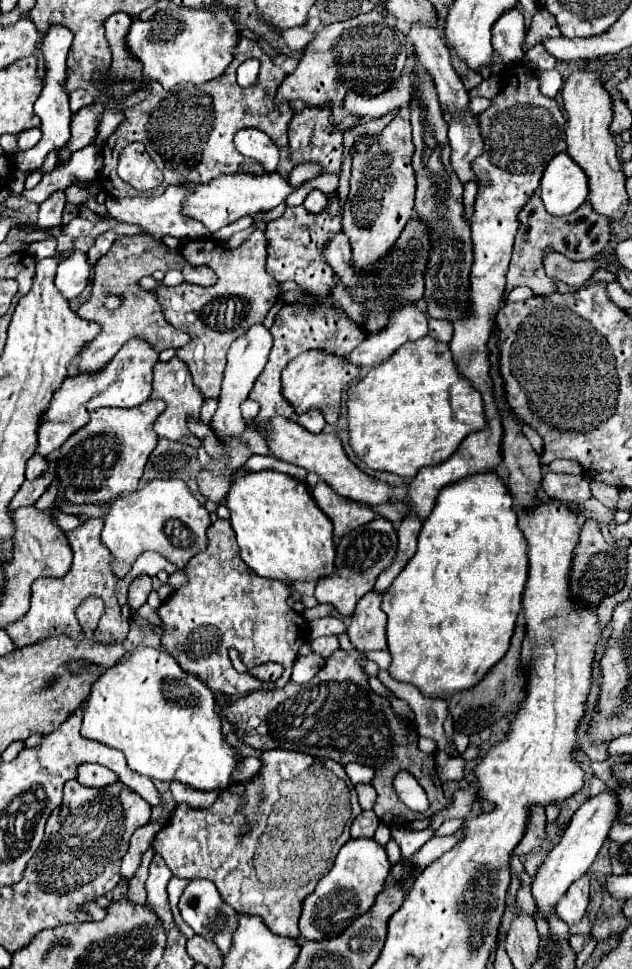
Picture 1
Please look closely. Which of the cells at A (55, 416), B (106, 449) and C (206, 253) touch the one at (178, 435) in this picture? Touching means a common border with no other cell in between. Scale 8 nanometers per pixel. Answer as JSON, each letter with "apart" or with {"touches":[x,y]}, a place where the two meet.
{"A":{"touches":[152,379]},"B":{"touches":[158,415]},"C":{"touches":[196,385]}}

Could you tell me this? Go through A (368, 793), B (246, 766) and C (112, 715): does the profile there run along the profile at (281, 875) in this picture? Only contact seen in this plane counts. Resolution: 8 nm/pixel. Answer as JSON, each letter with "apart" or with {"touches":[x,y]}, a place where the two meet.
{"A":{"touches":[357,797]},"B":{"touches":[257,774]},"C":{"touches":[229,790]}}

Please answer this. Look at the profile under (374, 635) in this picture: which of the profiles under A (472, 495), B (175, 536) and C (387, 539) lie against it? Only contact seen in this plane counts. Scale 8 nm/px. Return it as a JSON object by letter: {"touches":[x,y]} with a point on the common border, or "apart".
{"A":{"touches":[386,620]},"B":"apart","C":{"touches":[359,600]}}

